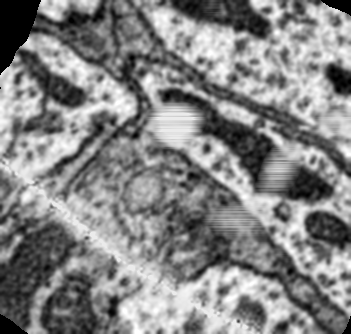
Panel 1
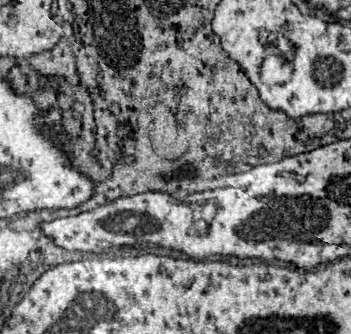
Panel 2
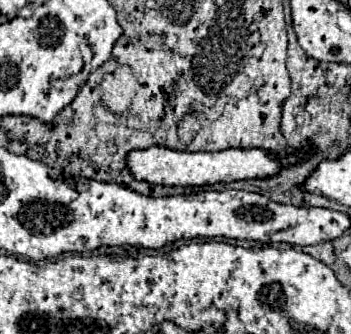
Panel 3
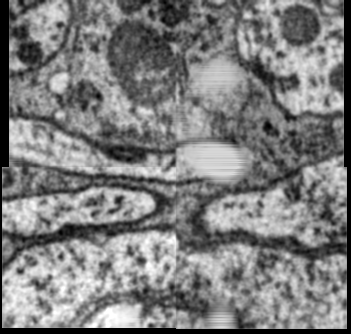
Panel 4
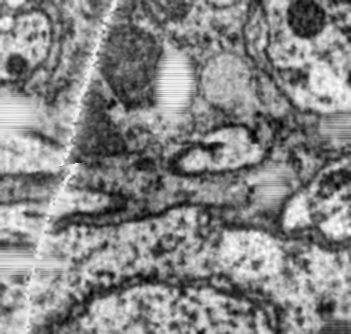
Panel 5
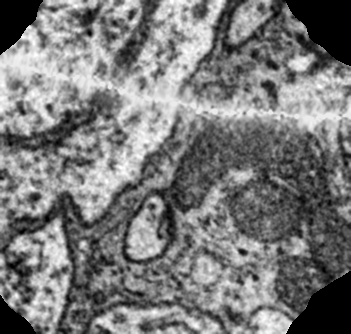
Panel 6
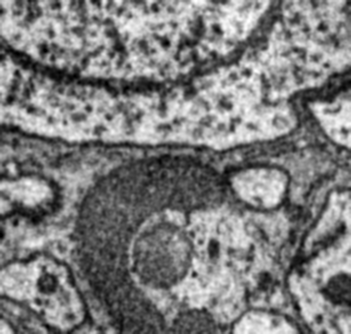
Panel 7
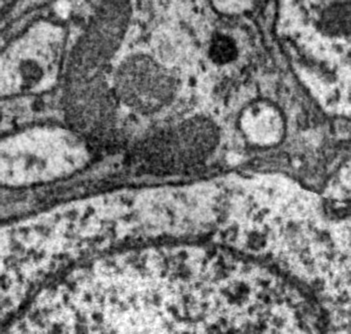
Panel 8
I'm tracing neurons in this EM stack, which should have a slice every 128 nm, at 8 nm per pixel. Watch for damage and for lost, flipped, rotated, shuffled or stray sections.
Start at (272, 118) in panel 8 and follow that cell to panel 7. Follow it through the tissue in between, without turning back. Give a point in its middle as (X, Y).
(265, 186)

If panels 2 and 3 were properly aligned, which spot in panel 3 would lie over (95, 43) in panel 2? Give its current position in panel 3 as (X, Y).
(248, 48)

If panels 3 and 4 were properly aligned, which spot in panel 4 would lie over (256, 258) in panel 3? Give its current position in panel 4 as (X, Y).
(95, 251)

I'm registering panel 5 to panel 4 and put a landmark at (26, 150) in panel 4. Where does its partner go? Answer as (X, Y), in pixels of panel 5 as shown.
(8, 158)

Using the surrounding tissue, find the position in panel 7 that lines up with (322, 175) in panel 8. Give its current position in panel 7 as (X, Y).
(327, 137)

